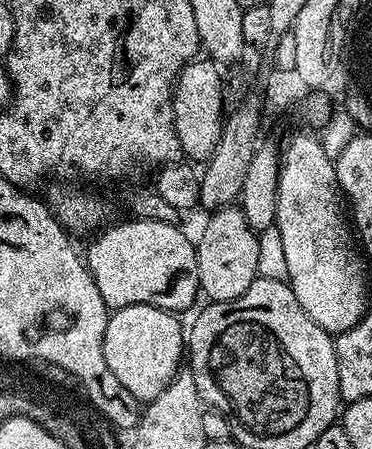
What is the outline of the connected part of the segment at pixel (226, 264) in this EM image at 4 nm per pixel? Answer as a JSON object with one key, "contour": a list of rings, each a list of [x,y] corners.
{"contour":[[[226,207],[210,214],[195,245],[197,271],[199,272],[199,292],[208,302],[232,301],[237,295],[249,291],[249,283],[259,276],[257,271],[257,247],[259,233],[249,227],[242,209]]]}

